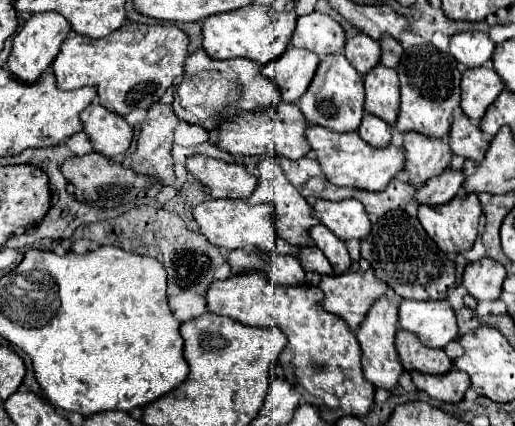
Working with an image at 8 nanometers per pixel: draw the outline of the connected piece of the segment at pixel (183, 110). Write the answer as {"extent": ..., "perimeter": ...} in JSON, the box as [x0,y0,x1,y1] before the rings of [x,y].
{"extent":[173,48,281,130],"perimeter":[[[203,48],[187,56],[185,76],[179,88],[175,86],[173,90],[175,90],[173,102],[175,114],[189,124],[203,126],[205,130],[215,130],[219,120],[227,118],[227,114],[233,116],[239,110],[263,110],[271,104],[281,102],[277,84],[263,76],[261,66],[257,62],[251,62],[247,58],[213,60],[207,56]]]}

